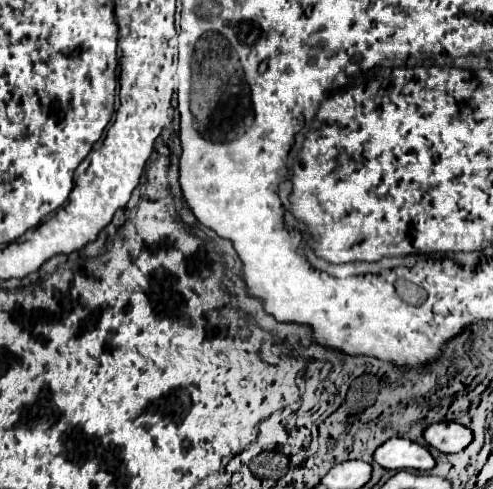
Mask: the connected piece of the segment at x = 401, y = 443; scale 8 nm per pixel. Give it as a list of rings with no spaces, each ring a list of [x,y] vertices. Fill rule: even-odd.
[[[389,439],[375,449],[373,457],[383,469],[431,471],[435,467],[433,455],[423,445],[409,439]]]

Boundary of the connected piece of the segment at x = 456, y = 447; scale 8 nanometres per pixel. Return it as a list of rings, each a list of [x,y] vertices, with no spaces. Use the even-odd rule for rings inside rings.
[[[449,421],[431,423],[423,435],[425,435],[425,441],[431,447],[439,449],[441,453],[463,451],[473,439],[473,433],[467,427],[459,423],[449,423]]]

